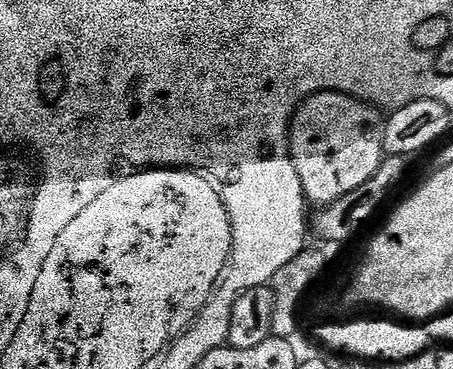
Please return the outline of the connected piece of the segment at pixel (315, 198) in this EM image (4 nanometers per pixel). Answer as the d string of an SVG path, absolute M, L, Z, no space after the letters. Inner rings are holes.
M315 92L309 96L292 115L288 145L292 151L294 170L302 182L304 199L309 205L316 204L315 206L338 202L342 194L350 194L350 190L366 186L366 182L374 178L374 174L380 169L380 163L386 158L381 113L373 105L366 104L355 96L345 96L343 92Z

